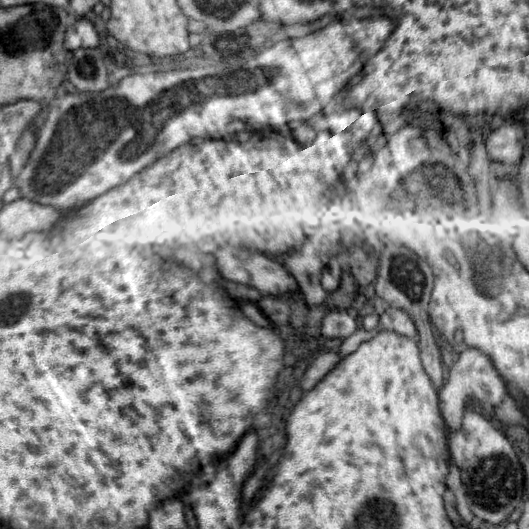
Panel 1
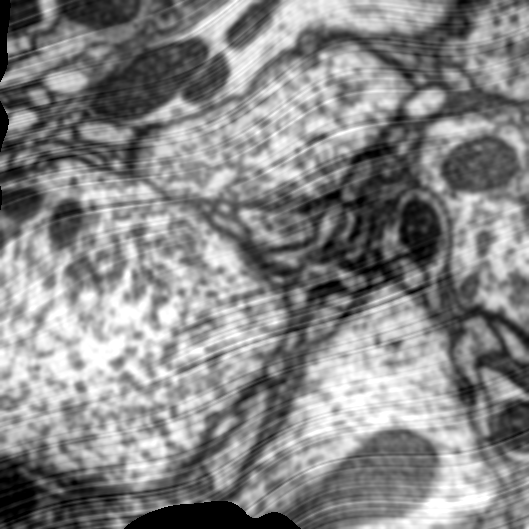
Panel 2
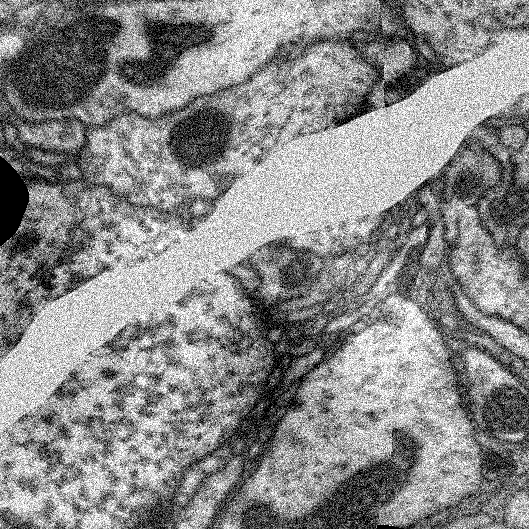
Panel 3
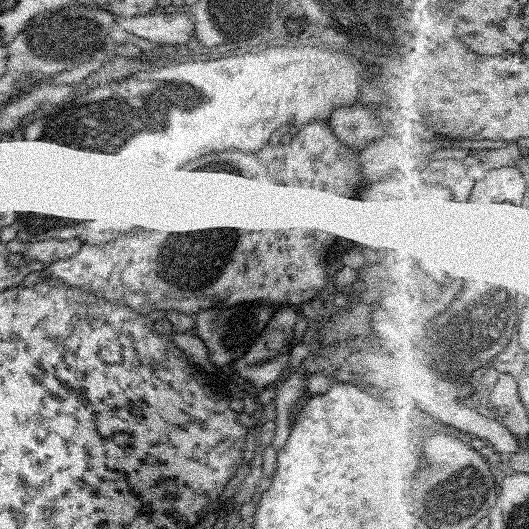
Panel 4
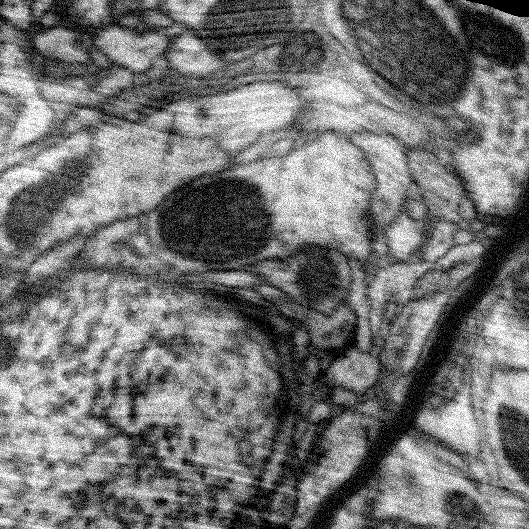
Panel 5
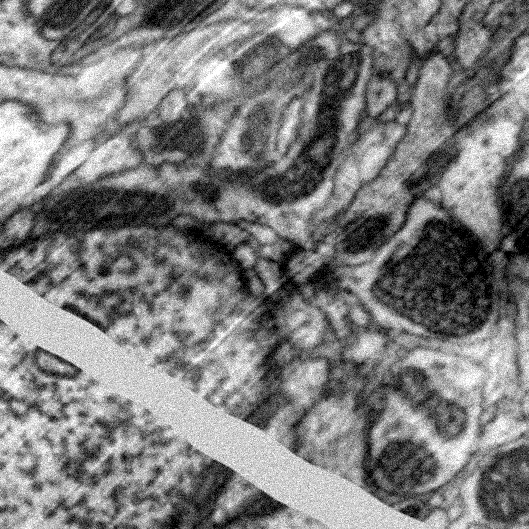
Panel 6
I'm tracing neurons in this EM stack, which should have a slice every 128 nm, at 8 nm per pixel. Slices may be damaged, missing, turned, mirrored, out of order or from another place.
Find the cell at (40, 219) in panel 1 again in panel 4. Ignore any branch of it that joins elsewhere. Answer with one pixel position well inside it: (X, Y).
(52, 251)

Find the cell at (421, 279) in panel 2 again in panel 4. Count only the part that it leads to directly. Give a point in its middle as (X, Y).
(376, 370)

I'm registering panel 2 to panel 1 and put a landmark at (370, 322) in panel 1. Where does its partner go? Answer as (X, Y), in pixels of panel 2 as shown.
(374, 280)

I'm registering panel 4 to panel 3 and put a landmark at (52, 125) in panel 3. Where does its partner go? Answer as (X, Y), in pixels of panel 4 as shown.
(60, 238)

